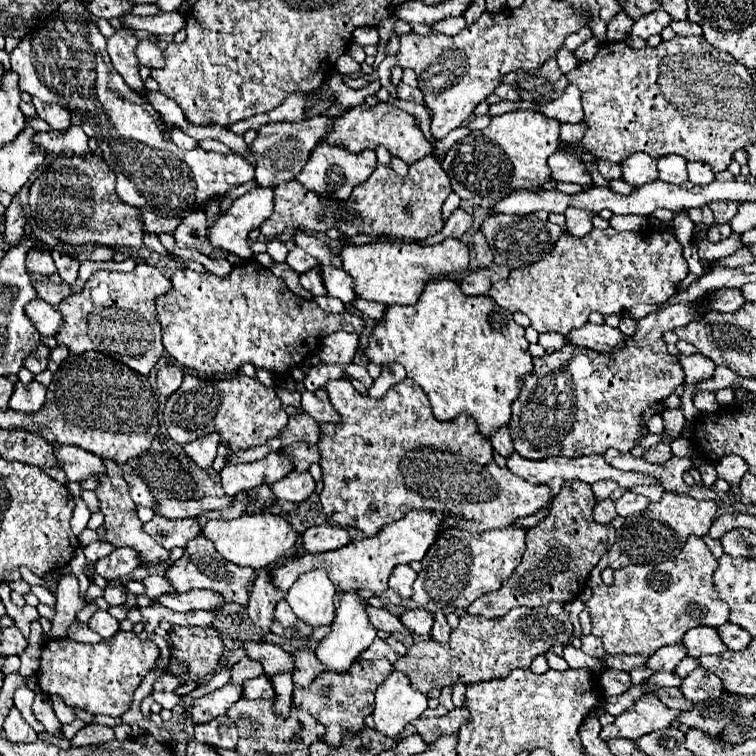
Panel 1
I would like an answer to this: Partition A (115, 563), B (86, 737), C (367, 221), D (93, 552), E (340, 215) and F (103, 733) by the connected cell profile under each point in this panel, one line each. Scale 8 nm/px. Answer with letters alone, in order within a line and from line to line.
A
B F
C E
D

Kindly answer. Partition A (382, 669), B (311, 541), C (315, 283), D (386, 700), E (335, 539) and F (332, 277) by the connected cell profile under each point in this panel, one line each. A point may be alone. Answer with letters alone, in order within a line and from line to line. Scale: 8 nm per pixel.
A
B E
C
D
F

